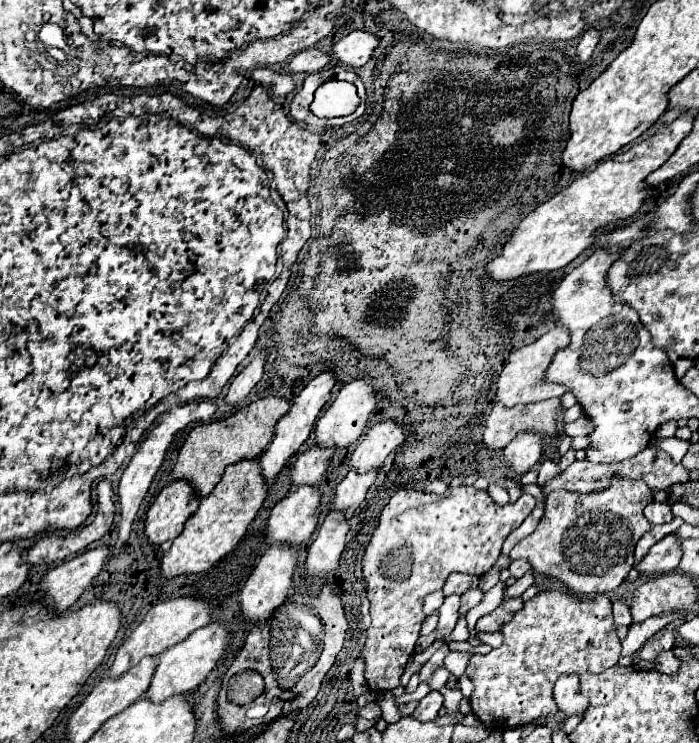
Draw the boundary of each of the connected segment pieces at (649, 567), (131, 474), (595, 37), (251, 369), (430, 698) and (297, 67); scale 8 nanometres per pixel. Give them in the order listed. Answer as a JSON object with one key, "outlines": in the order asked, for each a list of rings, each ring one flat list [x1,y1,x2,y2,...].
{"outlines":[[[665,536,661,542,657,542,641,562,635,564,637,572,641,576,653,576,653,574,665,574,673,572,681,560,681,546,675,536]],[[195,400,195,402,189,402,189,404,183,404,183,406,173,406,163,418,161,422,149,432,149,436,143,440,143,444,137,448,135,456,131,458,129,466,125,468,121,480,119,480,119,486,117,486,117,494,119,494,119,504,121,504,121,520,117,524,117,530,119,530,119,538,117,538,117,544,113,548,113,556,117,556,123,548,123,544,127,542,129,538,129,532,131,532,131,522,135,520,135,514,139,510,139,504,143,502,149,486,151,486,151,480,155,476,155,472,159,470,163,458,165,458,165,452,173,440,173,436,183,430,189,422,195,422,195,420,209,420,213,416,213,412,217,410,217,406,213,402,207,402,207,400]],[[589,28,589,30,585,30,585,32,583,32,581,42,577,44,577,56,579,56,579,60,581,60,581,62,587,62,587,60,589,60,589,56,593,54,593,50,595,50,597,42,599,42,599,30]],[[257,356,249,366,245,366,237,376,235,380,231,382,229,390,227,390,227,396,225,396,225,402,227,404,237,404,241,400,245,400,245,396,251,392,251,388,261,380,263,376,263,362,265,362,265,356]],[[431,690,425,698,419,700,419,706,415,708,413,716,415,716,417,720,421,720,421,722,435,720,435,718,437,718,437,712,439,712,441,706,443,706,443,696,441,696,441,692]],[[303,50,299,54,295,54,289,62,289,72,319,72,323,66,329,64,329,56,327,54,319,54,315,50]]]}

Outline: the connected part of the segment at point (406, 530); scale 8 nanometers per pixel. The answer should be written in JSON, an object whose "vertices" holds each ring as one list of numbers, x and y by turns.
{"vertices":[[473,486,451,488,445,496,415,492,415,502,389,502,379,516,379,526,367,544,363,556,363,576,367,580,367,594,371,602,371,626,367,628,367,642,361,650,365,660,365,680,375,692,393,690,399,686,403,668,409,656,415,652,421,624,425,614,421,610,423,598,435,590,441,590,451,572,467,572,483,576,493,568,501,554,501,546,509,532,521,526,521,522,535,508,535,498,523,494,515,504,497,506,485,490,475,490]]}

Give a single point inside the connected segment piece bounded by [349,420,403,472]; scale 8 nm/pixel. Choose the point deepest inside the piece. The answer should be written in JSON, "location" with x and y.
{"location":[383,438]}

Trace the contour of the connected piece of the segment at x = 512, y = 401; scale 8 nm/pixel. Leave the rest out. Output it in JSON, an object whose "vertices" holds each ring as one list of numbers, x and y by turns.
{"vertices":[[553,328,551,332,543,334,539,340,535,340,533,344,527,344,519,350,515,350,509,360,505,362,499,380,497,380,497,402,503,406,517,406,521,402,539,402,539,400,547,400,547,398,557,398,563,396,569,388,561,386,561,384,547,384,543,382,543,374,545,368,549,366,555,350,565,348,569,344,569,332,565,328]]}

